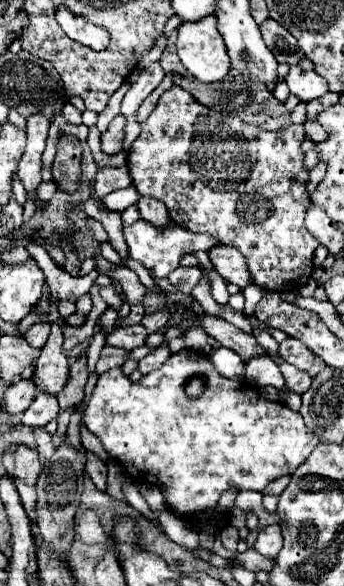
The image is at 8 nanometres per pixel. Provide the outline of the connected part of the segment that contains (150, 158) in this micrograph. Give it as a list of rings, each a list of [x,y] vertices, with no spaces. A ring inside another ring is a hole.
[[[173,85],[169,91],[165,91],[155,109],[151,111],[151,115],[141,123],[141,133],[139,137],[135,139],[135,143],[131,145],[129,149],[129,155],[127,155],[127,167],[131,171],[131,177],[133,177],[133,187],[145,195],[145,197],[153,197],[153,199],[159,199],[161,203],[167,205],[169,209],[169,217],[175,225],[183,227],[183,229],[189,229],[193,233],[207,233],[215,239],[221,241],[221,245],[231,245],[235,247],[247,261],[247,269],[251,273],[251,279],[257,287],[265,289],[265,291],[277,291],[277,293],[297,293],[309,279],[311,279],[311,273],[313,273],[313,251],[319,247],[317,239],[311,237],[311,233],[305,229],[303,225],[303,219],[305,219],[305,211],[309,209],[309,195],[305,191],[305,181],[309,179],[309,175],[303,171],[303,151],[301,151],[301,141],[305,139],[305,131],[301,129],[301,125],[289,125],[285,129],[279,129],[279,131],[263,131],[255,125],[247,125],[235,117],[229,117],[229,115],[223,115],[219,111],[213,111],[205,105],[201,105],[199,101],[193,99],[191,93],[187,93],[185,89]]]

